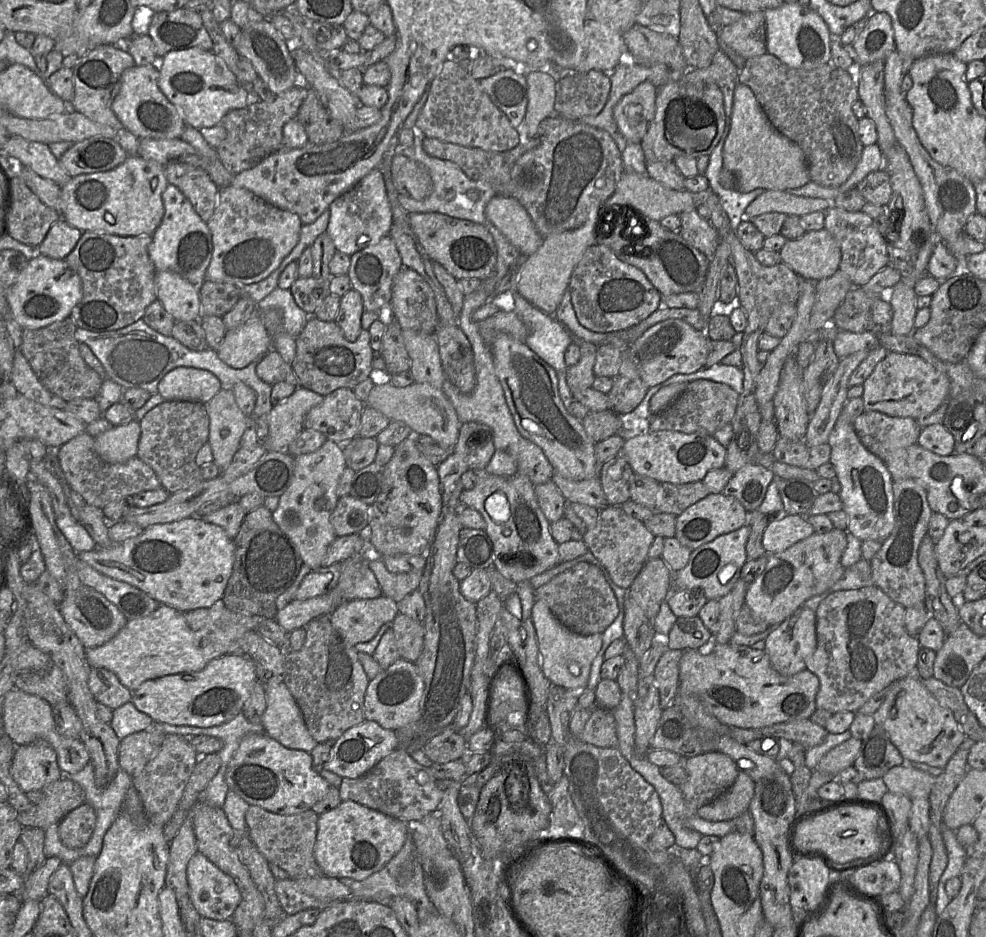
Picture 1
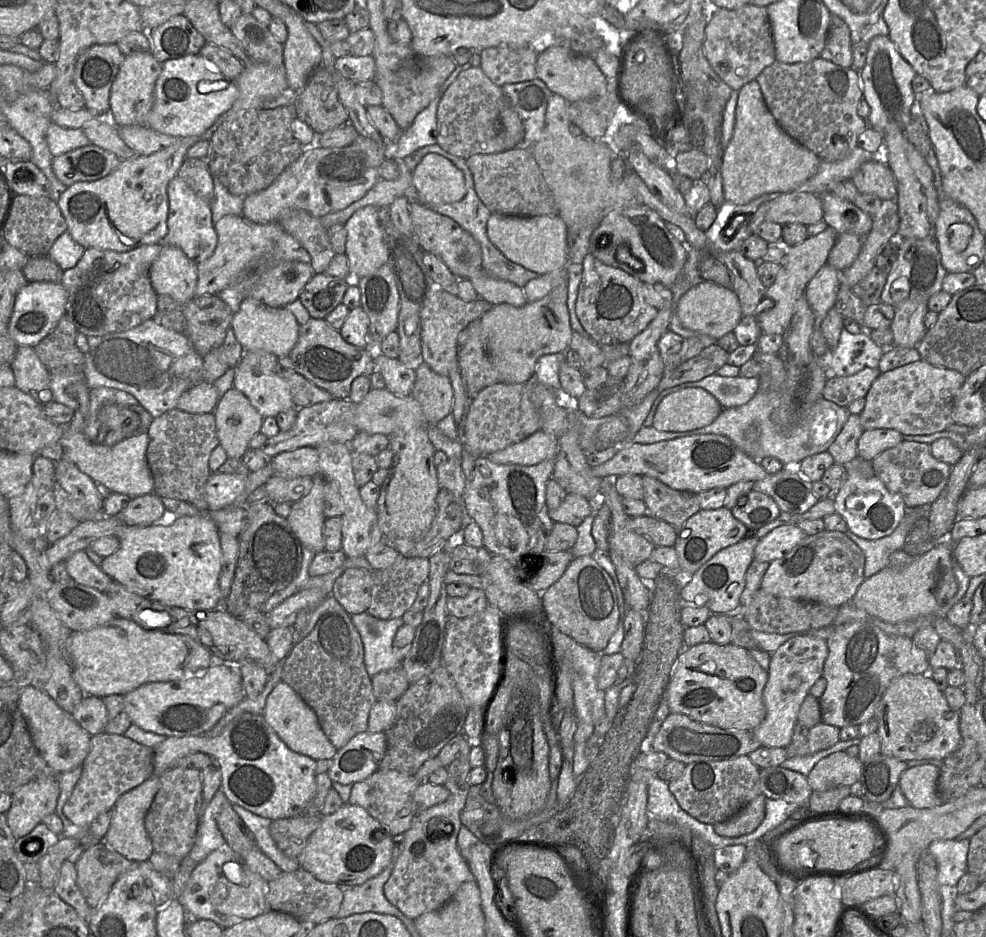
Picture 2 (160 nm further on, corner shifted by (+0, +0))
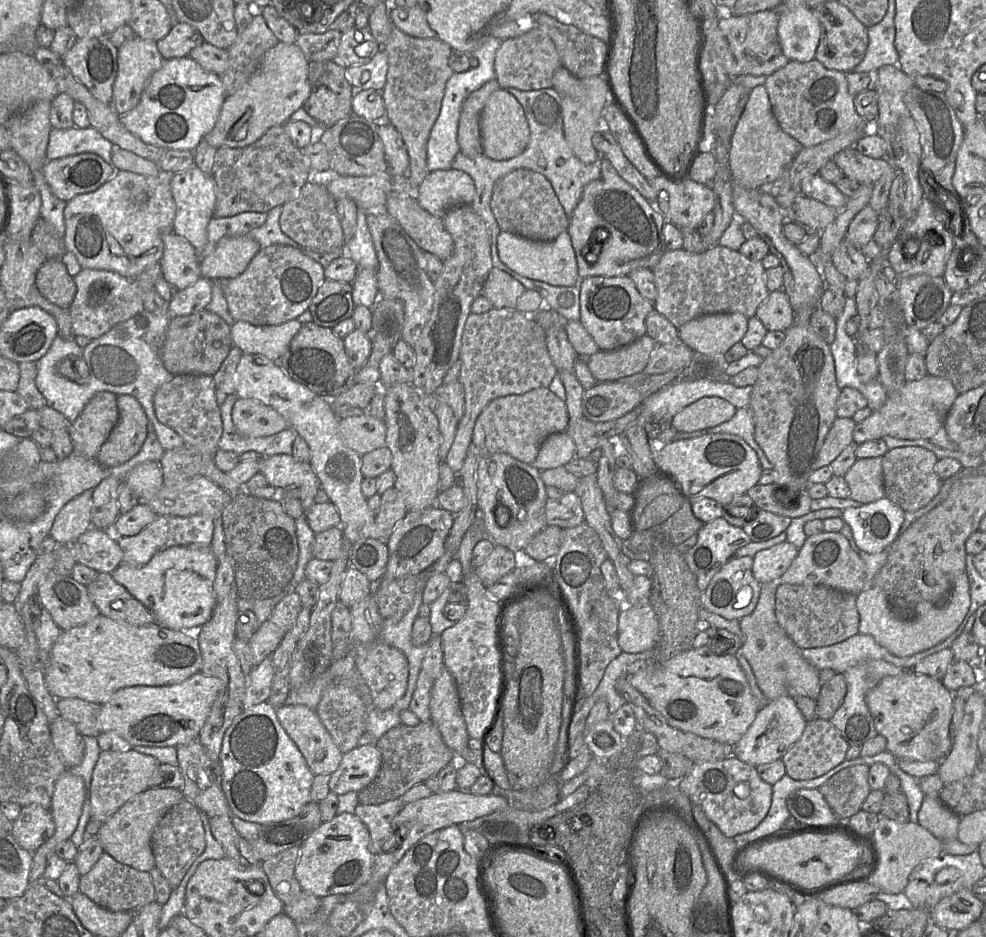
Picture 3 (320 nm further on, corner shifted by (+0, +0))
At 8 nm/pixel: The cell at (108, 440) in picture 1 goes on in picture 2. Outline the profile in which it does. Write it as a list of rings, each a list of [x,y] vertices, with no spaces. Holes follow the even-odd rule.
[[[67,425],[60,443],[64,448],[64,455],[104,492],[126,494],[132,498],[154,492],[154,479],[147,460],[147,431],[133,434],[113,446],[108,446],[89,440],[83,433],[71,432]]]

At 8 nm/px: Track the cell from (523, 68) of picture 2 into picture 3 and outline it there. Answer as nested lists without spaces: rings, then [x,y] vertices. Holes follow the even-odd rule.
[[[539,27],[515,38],[504,40],[494,59],[495,79],[500,88],[516,88],[522,91],[552,88],[556,69],[562,66],[554,42]]]

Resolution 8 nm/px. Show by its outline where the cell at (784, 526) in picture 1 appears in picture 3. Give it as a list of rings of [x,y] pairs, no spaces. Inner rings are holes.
[[[788,541],[761,550],[753,557],[753,575],[760,583],[779,579],[797,556],[798,549]]]

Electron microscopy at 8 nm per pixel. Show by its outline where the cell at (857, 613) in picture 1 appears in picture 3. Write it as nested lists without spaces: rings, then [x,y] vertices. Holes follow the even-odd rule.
[[[869,660],[849,668],[843,674],[847,682],[847,693],[843,703],[830,719],[830,722],[848,745],[861,747],[865,742],[877,735],[874,721],[866,703],[867,692],[885,677],[900,676],[912,670],[898,667],[884,660]]]

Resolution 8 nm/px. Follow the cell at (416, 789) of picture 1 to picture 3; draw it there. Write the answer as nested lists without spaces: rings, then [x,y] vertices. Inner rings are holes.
[[[401,798],[378,805],[365,805],[359,802],[355,814],[366,825],[370,833],[370,850],[375,855],[399,847],[401,837],[396,835],[392,822],[406,804]]]

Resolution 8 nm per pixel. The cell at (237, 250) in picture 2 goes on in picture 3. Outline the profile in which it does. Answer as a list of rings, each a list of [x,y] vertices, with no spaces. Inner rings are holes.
[[[201,276],[193,285],[177,291],[169,304],[171,317],[186,316],[207,309],[212,290],[213,281]]]

